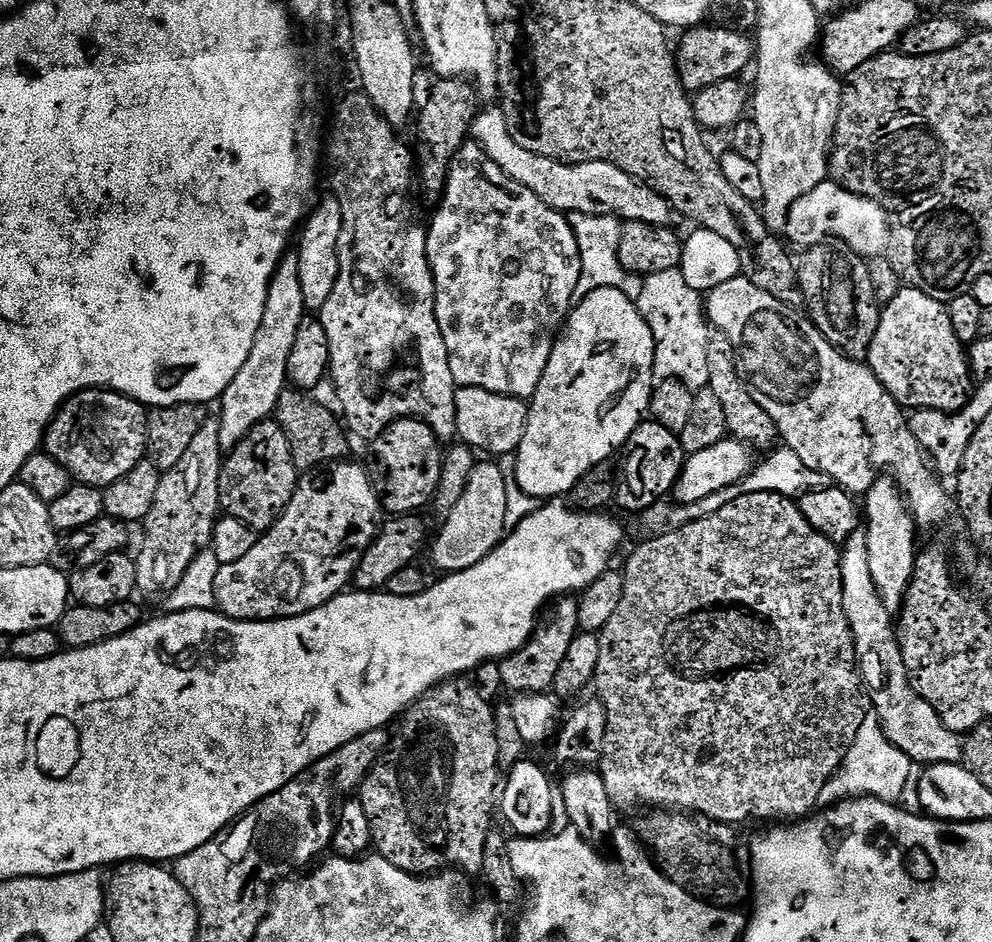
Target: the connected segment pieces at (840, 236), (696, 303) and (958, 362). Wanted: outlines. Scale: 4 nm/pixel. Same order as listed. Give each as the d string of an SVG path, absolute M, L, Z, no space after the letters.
M825 182L793 201L788 208L784 231L794 243L804 244L803 246L815 246L828 241L839 242L851 255L880 258L885 255L890 244L888 224L890 228L889 213L885 212L877 200L855 196L835 182Z
M679 268L674 270L662 270L662 274L650 274L643 277L644 285L642 286L642 294L637 298L636 306L639 308L642 318L646 322L646 326L650 328L650 334L653 338L653 344L656 347L654 350L654 362L652 363L652 375L657 381L661 380L680 380L687 386L687 388L693 390L699 390L708 387L708 342L710 339L710 325L706 315L706 300L701 293L695 292L690 286L690 282L686 282L683 272Z
M901 287L898 295L889 304L883 305L878 330L874 334L874 342L868 351L866 363L878 378L878 382L904 410L932 408L936 412L949 414L960 412L968 405L968 397L974 391L966 348L960 343L958 334L954 334L954 326L950 326L950 314L945 301L930 298L917 288Z

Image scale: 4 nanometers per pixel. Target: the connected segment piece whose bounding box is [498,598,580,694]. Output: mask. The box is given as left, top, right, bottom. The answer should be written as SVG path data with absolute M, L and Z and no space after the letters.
M572 598L557 599L539 617L531 640L523 644L517 652L512 652L499 661L501 682L512 691L512 694L547 693L555 685L558 666L562 666L562 658L566 658L566 650L570 650L570 642L579 632L577 601Z

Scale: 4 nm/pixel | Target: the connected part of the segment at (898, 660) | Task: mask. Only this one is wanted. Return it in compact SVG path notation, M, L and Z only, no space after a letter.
M858 530L841 547L840 585L842 606L852 631L852 640L856 644L860 678L886 738L908 755L914 764L961 763L964 758L961 737L950 731L942 722L938 710L934 710L934 706L930 706L930 702L922 699L912 688L893 619L870 578L868 535L865 531Z

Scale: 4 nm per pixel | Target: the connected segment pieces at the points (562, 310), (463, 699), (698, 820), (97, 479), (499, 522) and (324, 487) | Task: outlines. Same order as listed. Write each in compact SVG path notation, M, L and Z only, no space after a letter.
M475 142L465 143L460 153L454 157L452 169L448 172L448 180L439 197L440 209L432 216L432 225L427 225L428 233L428 265L436 287L436 321L440 327L442 338L448 351L448 365L454 382L461 388L481 388L494 394L513 396L519 400L531 401L538 390L538 382L542 382L542 374L546 370L546 362L550 362L552 347L556 345L558 333L565 327L568 313L572 311L571 299L574 286L582 274L582 262L576 235L572 229L569 217L563 212L557 212L549 204L543 204L526 186L515 184L508 179L507 174L487 156Z
M445 680L418 697L399 717L386 751L358 789L360 805L370 822L372 848L386 862L411 876L427 876L448 869L479 873L484 866L484 846L494 826L491 812L502 780L500 740L496 737L491 706L466 681Z
M652 810L647 813L645 820L640 820L634 824L634 831L641 844L654 857L654 863L659 868L660 873L670 882L682 886L692 896L697 896L700 900L706 900L709 904L716 905L717 908L735 909L736 904L740 904L744 899L749 899L750 884L742 873L736 869L736 856L732 853L732 843L736 836L733 825L719 824L709 816L695 816L685 814L679 810Z
M88 388L61 404L45 431L42 448L68 471L73 481L103 490L145 459L147 417L145 405L120 392Z
M477 463L470 474L470 482L466 482L466 494L462 494L462 498L458 498L458 506L454 506L454 510L443 517L441 524L444 525L431 541L432 564L440 574L461 572L470 570L470 566L478 566L478 562L493 552L506 535L504 523L510 484L499 463L488 463L492 464Z
M333 462L305 471L297 479L288 508L257 539L250 554L238 558L238 562L220 565L214 582L219 611L232 620L285 620L330 602L353 583L358 562L362 562L362 554L381 527L382 505L367 467L348 463Z

